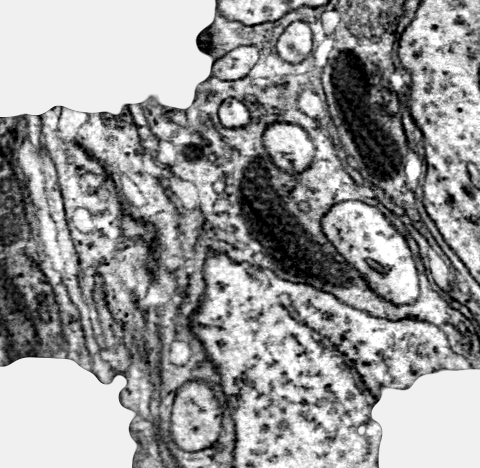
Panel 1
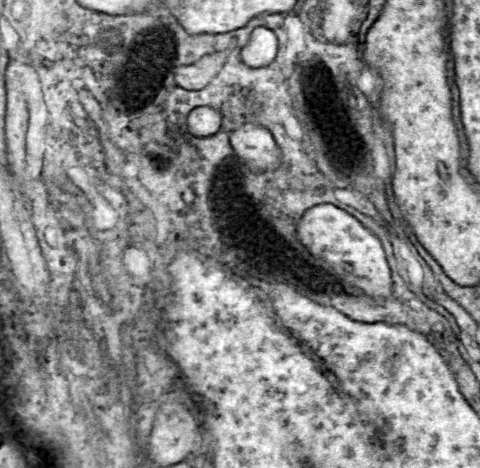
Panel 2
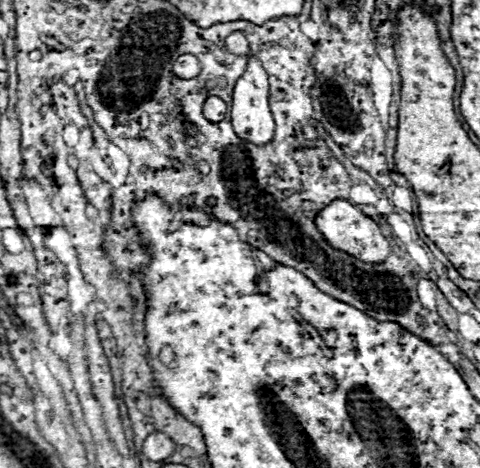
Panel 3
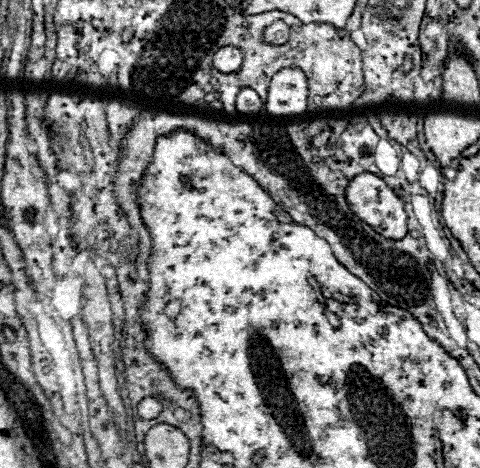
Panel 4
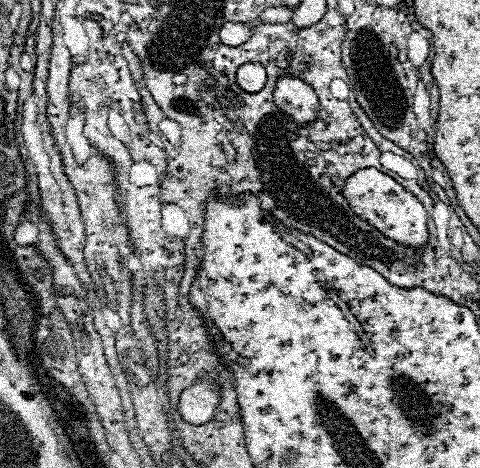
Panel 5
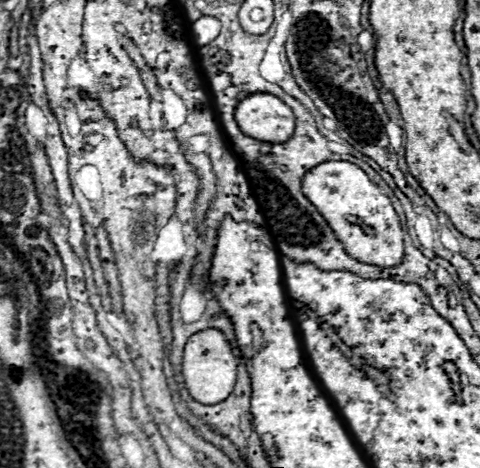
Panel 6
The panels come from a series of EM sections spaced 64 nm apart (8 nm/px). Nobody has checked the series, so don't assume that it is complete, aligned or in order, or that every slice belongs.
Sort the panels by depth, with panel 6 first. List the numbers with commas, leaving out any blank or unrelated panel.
6, 1, 2, 5, 3, 4

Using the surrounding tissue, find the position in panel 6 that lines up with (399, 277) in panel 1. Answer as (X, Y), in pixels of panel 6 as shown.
(383, 235)

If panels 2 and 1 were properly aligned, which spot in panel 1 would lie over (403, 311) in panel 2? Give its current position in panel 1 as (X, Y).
(427, 311)

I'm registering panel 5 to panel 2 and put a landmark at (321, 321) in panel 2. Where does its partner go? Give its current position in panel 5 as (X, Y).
(359, 284)

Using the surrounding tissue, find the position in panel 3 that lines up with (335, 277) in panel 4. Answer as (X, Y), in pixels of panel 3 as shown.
(322, 307)

